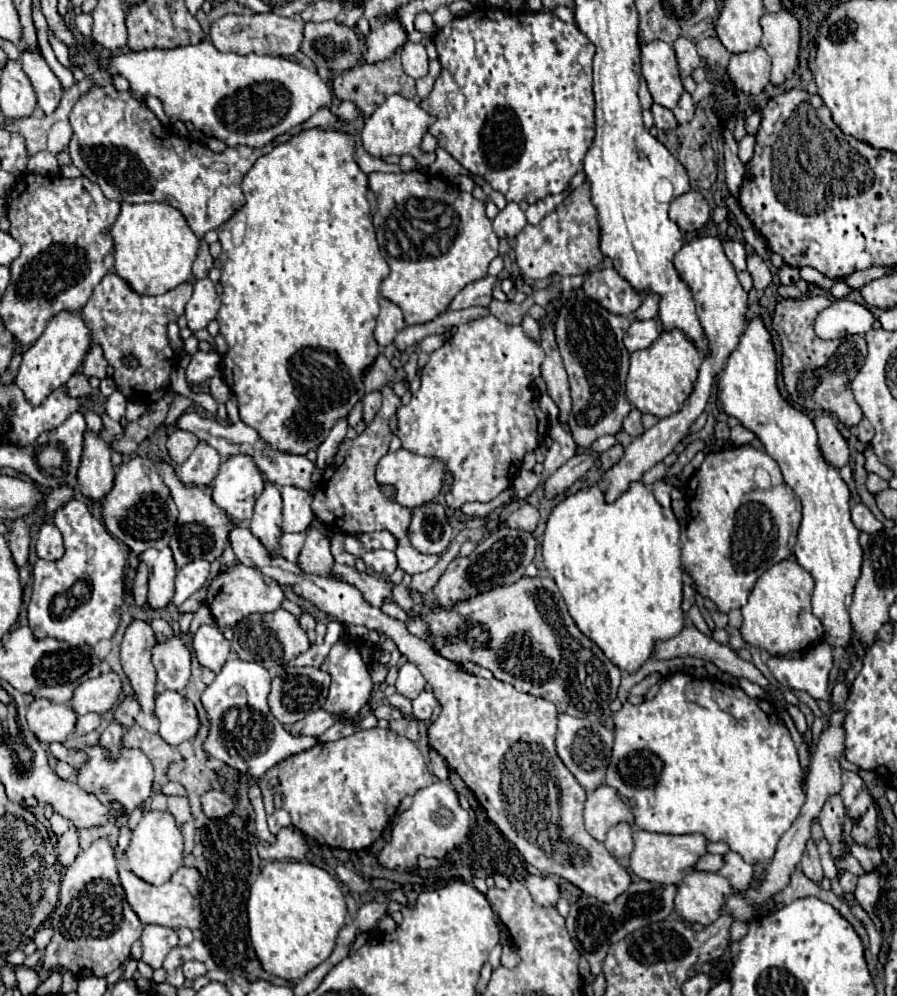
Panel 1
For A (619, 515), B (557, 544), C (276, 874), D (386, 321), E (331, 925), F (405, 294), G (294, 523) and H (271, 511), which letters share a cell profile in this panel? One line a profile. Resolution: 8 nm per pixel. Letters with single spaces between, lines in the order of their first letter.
A B
C E
D
F
G
H

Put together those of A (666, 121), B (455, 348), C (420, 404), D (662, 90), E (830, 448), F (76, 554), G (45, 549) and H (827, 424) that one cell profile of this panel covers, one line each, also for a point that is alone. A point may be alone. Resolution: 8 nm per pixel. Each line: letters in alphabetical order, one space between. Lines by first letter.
A
B C
D
E H
F
G

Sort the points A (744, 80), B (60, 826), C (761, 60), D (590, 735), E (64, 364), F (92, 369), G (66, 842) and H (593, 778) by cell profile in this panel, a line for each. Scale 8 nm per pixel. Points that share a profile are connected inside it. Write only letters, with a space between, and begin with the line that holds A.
A C
B
D H
E
F
G

